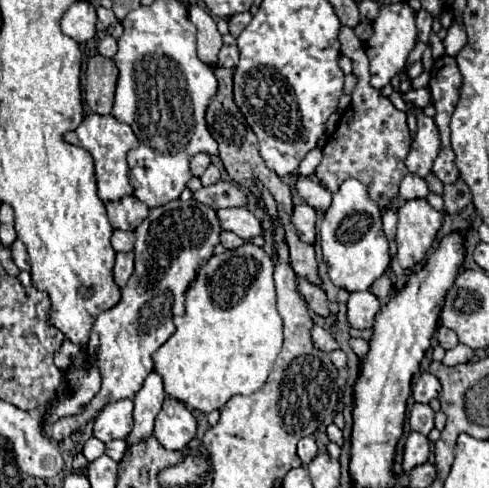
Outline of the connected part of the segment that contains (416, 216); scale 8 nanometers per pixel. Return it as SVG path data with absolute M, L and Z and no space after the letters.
M415 198L415 200L407 200L401 208L399 208L399 222L397 222L397 258L399 264L409 270L415 264L419 264L425 258L425 252L431 248L437 230L441 228L441 212L437 212L425 198Z

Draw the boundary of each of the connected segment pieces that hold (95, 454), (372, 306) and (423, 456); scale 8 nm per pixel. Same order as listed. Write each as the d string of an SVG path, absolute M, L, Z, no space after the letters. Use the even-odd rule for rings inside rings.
M95 436L93 438L89 438L87 442L85 442L85 446L83 446L83 456L87 458L87 462L93 462L93 460L97 460L99 456L103 456L105 454L105 444L101 442L101 440L97 440Z
M353 292L347 302L347 320L353 328L371 328L379 308L379 300L373 296L373 292Z
M411 432L411 436L405 442L405 452L403 452L403 470L409 472L419 464L425 464L429 458L429 440L423 434Z

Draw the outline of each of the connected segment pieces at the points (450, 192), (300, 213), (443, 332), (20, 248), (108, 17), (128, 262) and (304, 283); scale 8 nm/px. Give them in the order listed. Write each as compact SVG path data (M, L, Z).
M461 178L457 182L453 182L453 184L445 184L445 188L443 188L443 202L445 202L445 212L447 214L461 212L471 202L469 186Z
M301 204L301 206L295 206L293 210L293 224L295 224L295 230L301 238L301 242L305 244L315 244L315 220L317 220L317 212L307 206L307 204Z
M443 324L437 328L437 338L439 338L439 344L441 344L445 350L451 350L451 348L455 348L455 346L459 344L457 334L455 334L453 330L449 330L447 326L443 326Z
M15 240L11 244L11 254L13 254L13 260L15 264L19 266L19 270L29 270L29 258L27 258L27 250L25 250L25 244L21 240Z
M97 8L97 30L99 32L107 32L115 22L117 22L117 18L115 18L115 14L111 10Z
M117 252L117 262L113 268L113 276L119 288L123 288L127 284L127 280L133 274L133 252Z
M297 278L297 288L301 292L301 296L305 298L307 306L319 314L319 316L327 316L329 314L329 302L327 302L327 294L321 286L309 282L307 278Z

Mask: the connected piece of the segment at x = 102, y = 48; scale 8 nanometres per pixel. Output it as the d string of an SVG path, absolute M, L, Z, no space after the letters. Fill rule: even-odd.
M105 34L105 36L99 40L97 50L99 50L99 54L101 54L101 56L111 58L111 56L117 52L117 40L115 40L111 34Z

